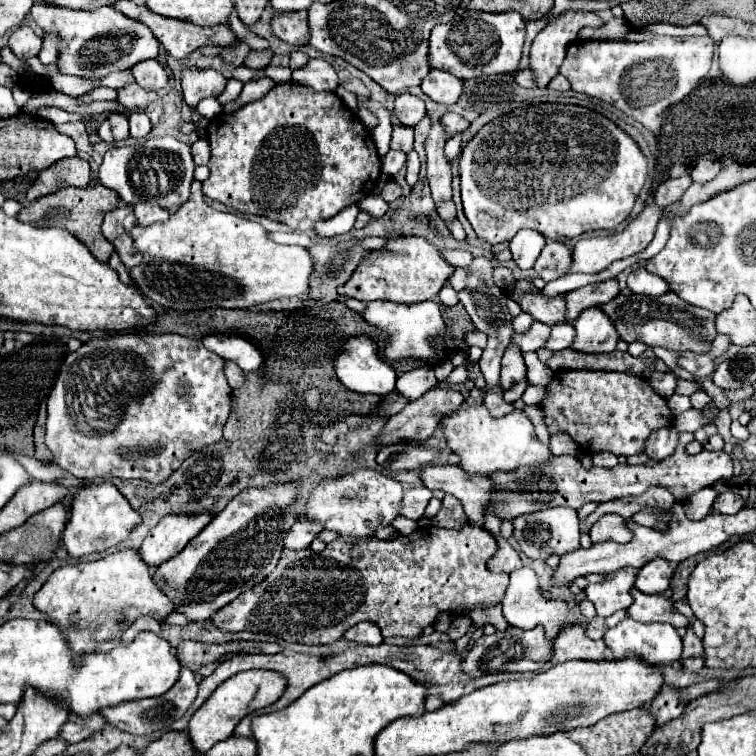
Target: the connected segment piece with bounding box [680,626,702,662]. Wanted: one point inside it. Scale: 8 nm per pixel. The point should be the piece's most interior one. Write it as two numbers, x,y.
692,644

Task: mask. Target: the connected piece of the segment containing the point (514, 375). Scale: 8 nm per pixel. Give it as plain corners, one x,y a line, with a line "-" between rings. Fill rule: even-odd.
516,346
506,348
504,358
502,358
502,374
500,374
500,384
506,390
506,382
520,382
526,378
526,366
520,350

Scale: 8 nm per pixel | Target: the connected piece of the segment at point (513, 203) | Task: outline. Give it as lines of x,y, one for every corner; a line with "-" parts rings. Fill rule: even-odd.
576,104
516,108
486,124
462,148
460,156
464,214
476,236
488,244
512,240
522,228
532,228
546,240
576,238
590,230
614,230
630,216
646,176
648,160
640,146
606,116

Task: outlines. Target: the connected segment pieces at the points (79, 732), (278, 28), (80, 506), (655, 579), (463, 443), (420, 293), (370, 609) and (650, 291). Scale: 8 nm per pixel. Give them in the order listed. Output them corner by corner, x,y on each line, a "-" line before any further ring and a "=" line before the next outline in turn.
70,714
70,720
68,724
62,726
62,732
60,732
60,738
66,738
70,744
72,742
80,742
82,738
90,738
92,734
100,732
104,726
108,726
108,720
102,718
100,714
92,714
88,718
78,718
76,714
=
280,12
280,14
274,14
272,18
272,30
274,34
288,42
288,44
294,44
294,46
302,46
306,44
308,40
308,22
306,22
306,12
=
98,484
84,488
76,494
70,510
70,520
66,524
62,542
66,552
72,558
88,556
94,552
104,552
128,538
128,534
142,522
138,510
130,506
130,502
118,492
114,484
=
658,558
640,568
634,586
644,594
662,594
668,590
672,574
674,574
672,564
668,560
=
484,406
478,408
464,408
442,420
444,434
448,446
460,454
460,466
470,474
484,474
490,476
494,472
510,472
522,466
542,466
546,460
552,458
550,446
542,444
534,432
532,422
526,418
524,412
516,410
502,418
490,418
=
398,236
390,238
382,250
368,252
368,256
364,256
352,278
338,288
338,294
364,302
390,300
390,302
416,304
432,300
448,282
452,272
454,268
442,258
436,246
432,246
420,236
=
464,524
458,530
446,528
418,528
408,536
396,536
390,540
334,540
326,544
322,552
306,550
284,550
274,572
256,584
250,592
238,596
226,608
218,610
212,616
212,622
224,632
262,632
284,642
302,642
302,644
332,644
342,638
342,634
354,624
368,620
378,624
384,638
404,636
416,638
422,628
432,626
442,612
452,616
470,614
474,608
488,608
500,604
506,586
508,574
490,572
486,562
496,554
498,544
494,536
476,526
=
636,268
630,272
628,288
632,292
644,294
644,296
662,296
662,294
670,292
670,286
666,284
666,280
646,272
646,268

